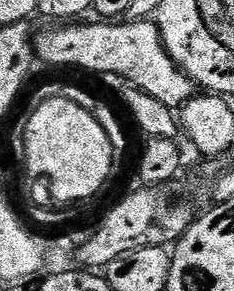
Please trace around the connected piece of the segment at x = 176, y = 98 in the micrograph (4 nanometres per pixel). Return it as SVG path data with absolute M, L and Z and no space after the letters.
M96 21L97 23L85 23L82 27L73 27L77 25L57 25L54 31L45 31L41 36L36 36L35 39L35 55L38 60L41 59L49 67L78 67L81 71L94 71L97 75L118 75L121 79L130 79L133 82L132 86L136 90L147 93L151 97L155 97L155 101L160 101L163 105L172 107L174 109L181 109L189 102L195 95L195 84L191 77L187 77L187 73L183 73L175 65L175 61L167 53L167 49L161 40L161 30L157 27L156 22L153 21Z

